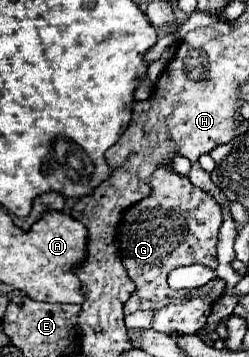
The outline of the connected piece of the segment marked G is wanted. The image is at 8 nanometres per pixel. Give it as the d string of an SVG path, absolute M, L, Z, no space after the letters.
M159 166L151 176L151 196L137 202L125 212L119 226L119 248L123 254L123 266L135 282L135 292L125 302L125 314L137 310L161 310L163 306L179 300L183 292L169 288L167 274L179 266L203 264L217 268L217 236L223 224L221 206L207 192L195 188L187 178L181 178L175 170Z

